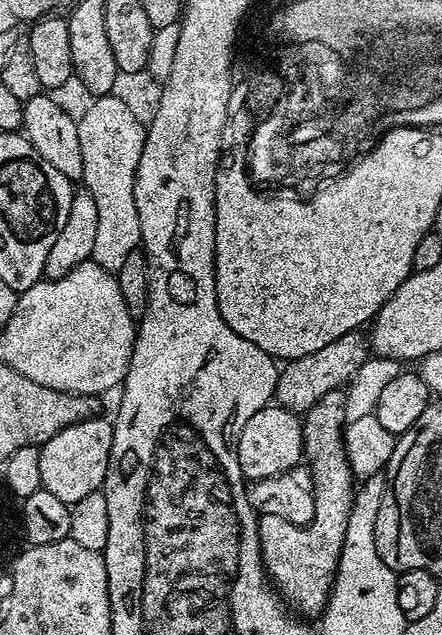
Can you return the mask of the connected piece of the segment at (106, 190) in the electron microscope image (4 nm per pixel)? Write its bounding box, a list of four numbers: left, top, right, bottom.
[77,94,147,272]

